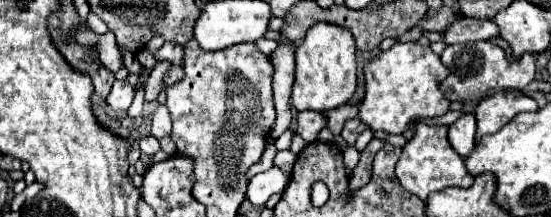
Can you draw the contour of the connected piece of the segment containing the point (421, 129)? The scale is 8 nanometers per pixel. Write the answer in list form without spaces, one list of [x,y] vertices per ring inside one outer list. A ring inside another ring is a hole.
[[[415,123],[413,137],[405,143],[403,153],[397,161],[397,179],[399,183],[419,199],[427,201],[427,197],[435,191],[441,191],[445,187],[471,187],[473,177],[465,169],[465,163],[461,155],[455,153],[455,149],[447,141],[447,127],[445,125],[427,125],[427,123]]]

